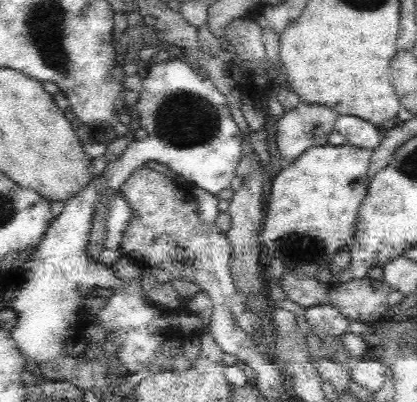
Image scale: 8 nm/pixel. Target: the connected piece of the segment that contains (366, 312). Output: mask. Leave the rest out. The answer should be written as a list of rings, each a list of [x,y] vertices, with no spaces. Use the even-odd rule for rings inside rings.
[[[364,278],[332,284],[329,298],[330,304],[349,321],[369,325],[380,320],[383,311],[390,311],[387,298],[391,292],[391,287],[385,282]]]

